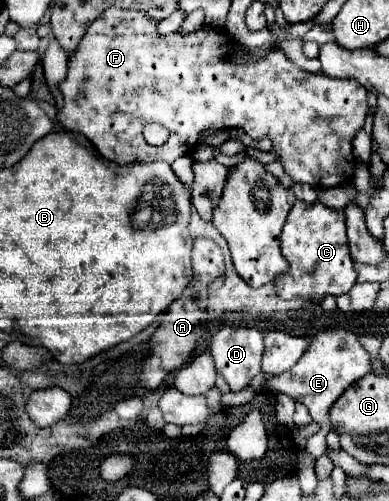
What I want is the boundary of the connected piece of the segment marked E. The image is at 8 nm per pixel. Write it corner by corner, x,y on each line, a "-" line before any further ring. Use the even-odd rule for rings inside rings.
328,330
328,332
316,334
310,340
310,346
302,354
302,358
294,364
294,368
276,376
276,378
270,378
266,382
266,388
272,392
288,394
294,402
304,404
313,421
322,424
320,432
308,439
306,444
307,452
310,452
316,459
324,454
327,448
326,436
330,427
328,410
330,410
332,402
336,402
336,398
354,380
366,376
370,370
372,370
370,354
360,346
356,334
352,334
348,330

